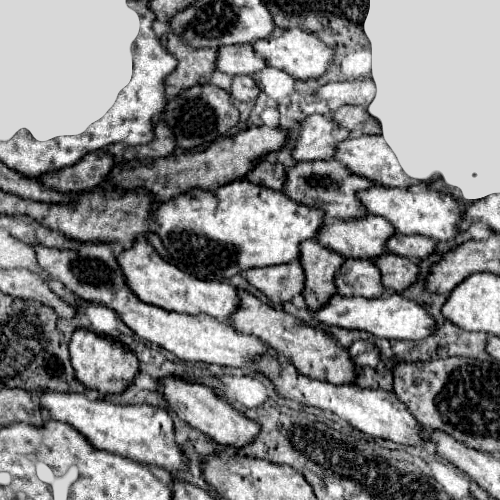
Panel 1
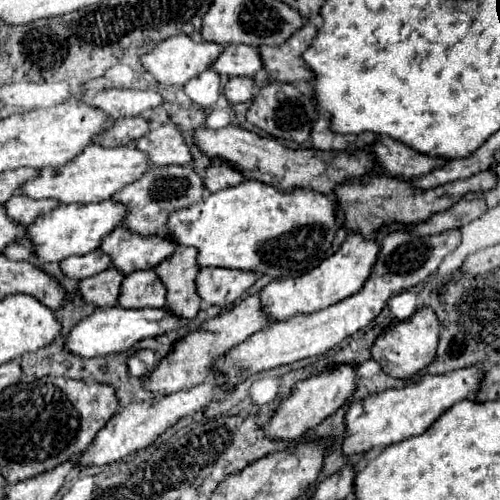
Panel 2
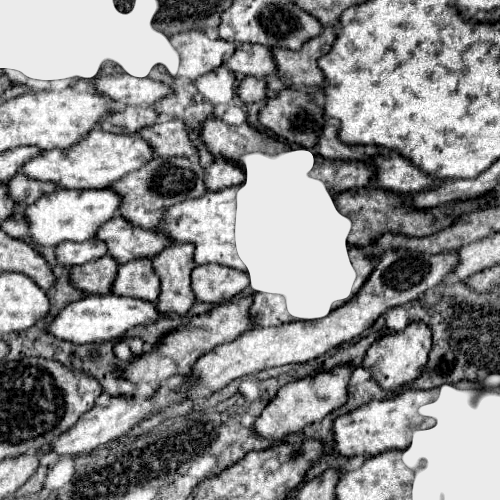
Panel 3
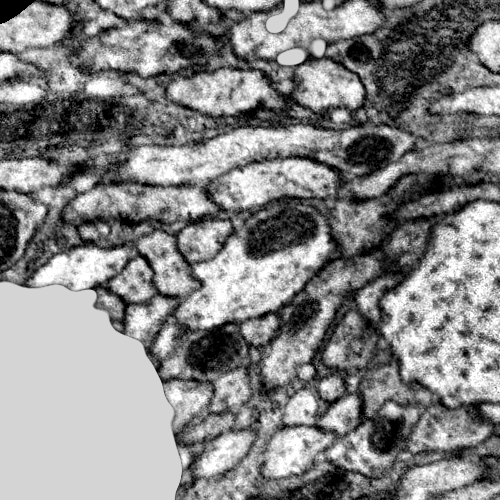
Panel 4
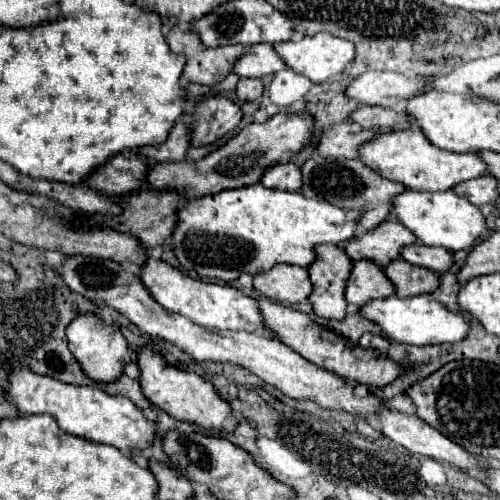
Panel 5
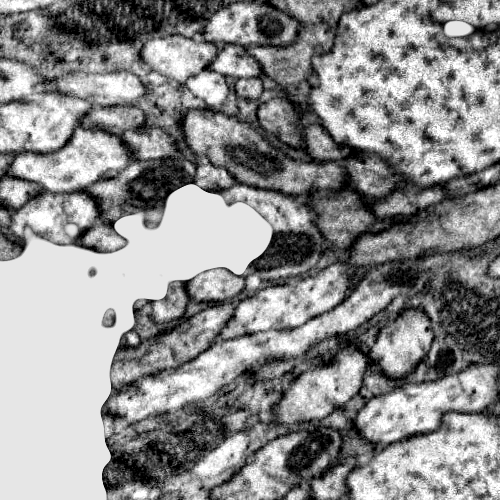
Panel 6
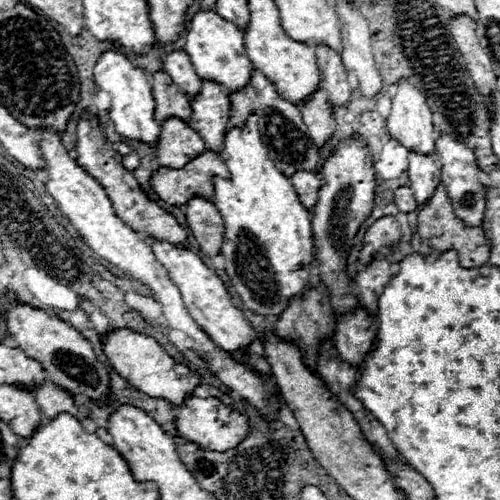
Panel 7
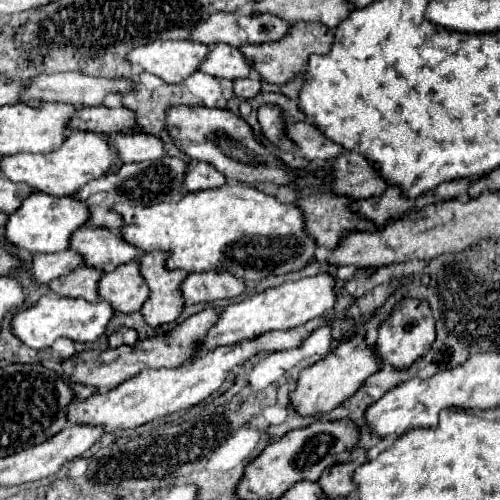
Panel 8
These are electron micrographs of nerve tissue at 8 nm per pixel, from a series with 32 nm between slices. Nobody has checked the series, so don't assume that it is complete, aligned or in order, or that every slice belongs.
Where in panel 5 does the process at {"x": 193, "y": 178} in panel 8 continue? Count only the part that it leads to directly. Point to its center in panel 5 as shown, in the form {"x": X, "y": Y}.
{"x": 287, "y": 176}

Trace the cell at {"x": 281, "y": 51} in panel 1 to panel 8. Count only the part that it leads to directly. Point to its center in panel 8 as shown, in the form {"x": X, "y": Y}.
{"x": 174, "y": 61}

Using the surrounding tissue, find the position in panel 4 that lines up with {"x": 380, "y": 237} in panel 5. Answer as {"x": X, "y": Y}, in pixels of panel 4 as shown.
{"x": 143, "y": 328}

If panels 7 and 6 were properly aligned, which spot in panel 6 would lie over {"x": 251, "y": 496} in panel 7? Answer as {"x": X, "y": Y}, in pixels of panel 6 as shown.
{"x": 485, "y": 322}

